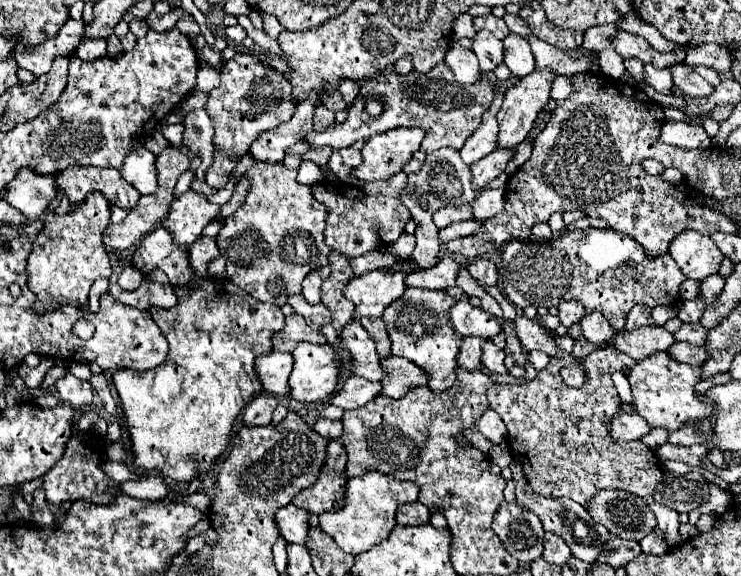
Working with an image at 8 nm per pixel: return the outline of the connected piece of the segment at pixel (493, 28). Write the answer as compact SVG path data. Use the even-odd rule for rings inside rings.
M490 13L490 15L482 15L482 17L474 17L474 21L472 21L472 23L474 23L474 29L476 29L476 31L486 29L486 31L494 33L498 39L504 39L504 37L510 33L510 29L506 27L504 19L494 17L492 13Z

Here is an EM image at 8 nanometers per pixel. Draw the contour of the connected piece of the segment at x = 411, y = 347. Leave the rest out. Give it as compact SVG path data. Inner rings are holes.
M408 287L400 299L386 307L382 315L392 341L392 355L404 357L424 369L428 373L428 387L434 393L448 389L456 381L456 355L460 351L462 337L452 329L452 321L448 321L448 309L452 303L454 299L450 299L446 291Z

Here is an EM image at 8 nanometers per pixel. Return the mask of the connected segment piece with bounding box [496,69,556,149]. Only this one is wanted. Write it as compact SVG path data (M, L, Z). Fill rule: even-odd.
M536 69L534 73L522 77L514 87L510 87L510 91L506 91L504 103L502 103L500 111L498 111L498 125L500 125L500 129L498 129L496 145L500 149L514 149L514 147L518 147L526 139L526 135L532 129L532 123L534 123L538 111L550 101L550 83L552 83L554 77L556 75L546 71L546 69L544 71Z

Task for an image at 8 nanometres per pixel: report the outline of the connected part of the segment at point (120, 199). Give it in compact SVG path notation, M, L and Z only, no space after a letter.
M68 167L60 173L56 173L58 187L62 193L76 203L82 203L84 197L92 191L104 193L104 197L122 207L132 209L136 205L136 199L140 199L140 193L132 189L118 173L118 169L98 169L98 167Z

